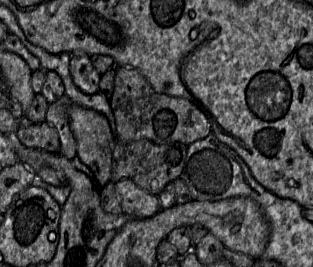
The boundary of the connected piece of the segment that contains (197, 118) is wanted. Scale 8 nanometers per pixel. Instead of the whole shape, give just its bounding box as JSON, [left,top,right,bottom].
[109,66,213,146]

